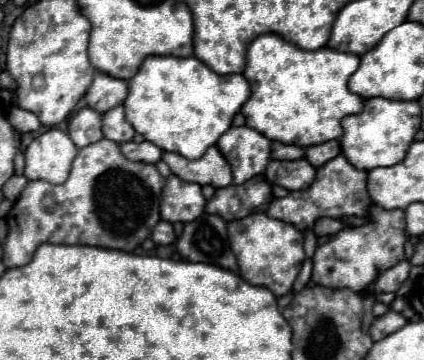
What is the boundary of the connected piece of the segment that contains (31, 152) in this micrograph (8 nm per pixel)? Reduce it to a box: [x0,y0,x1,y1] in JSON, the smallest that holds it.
[25,128,77,184]

